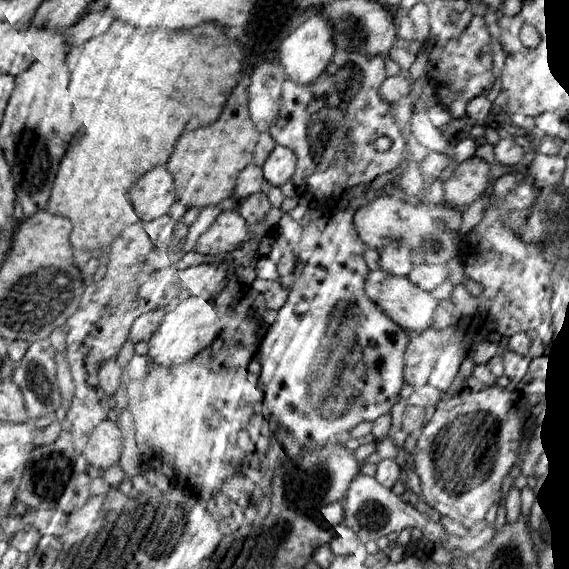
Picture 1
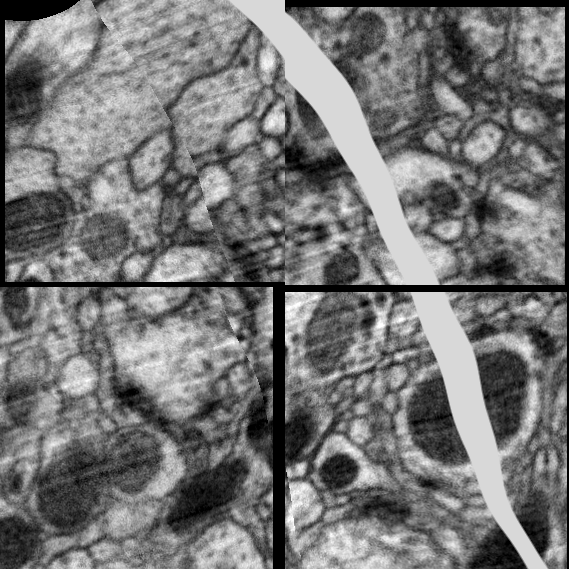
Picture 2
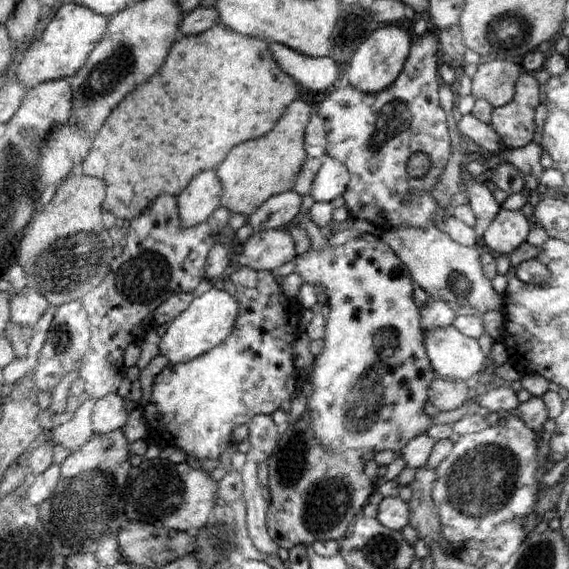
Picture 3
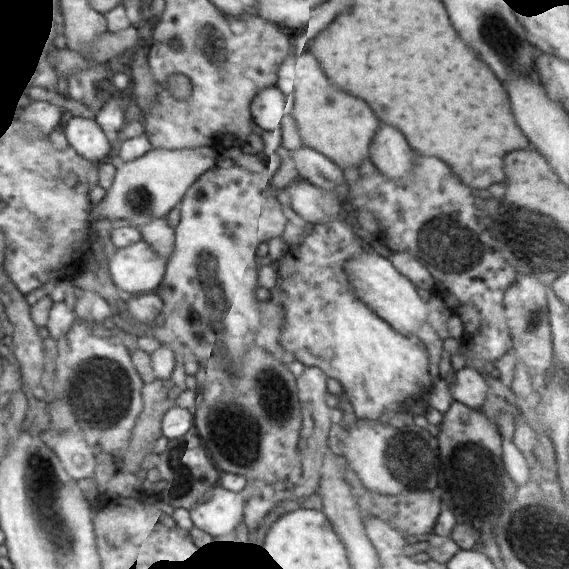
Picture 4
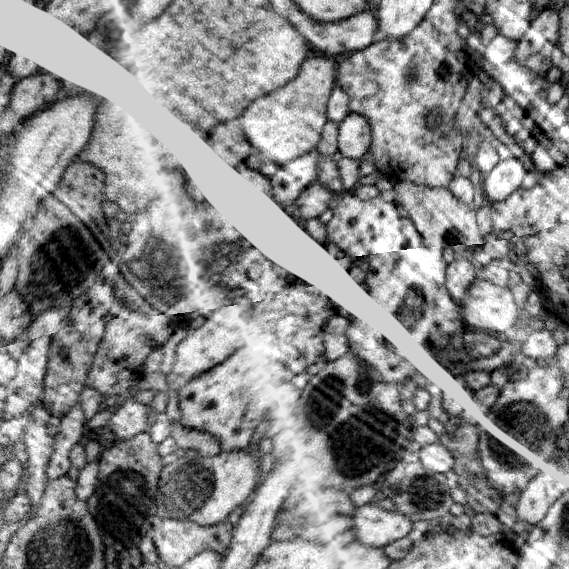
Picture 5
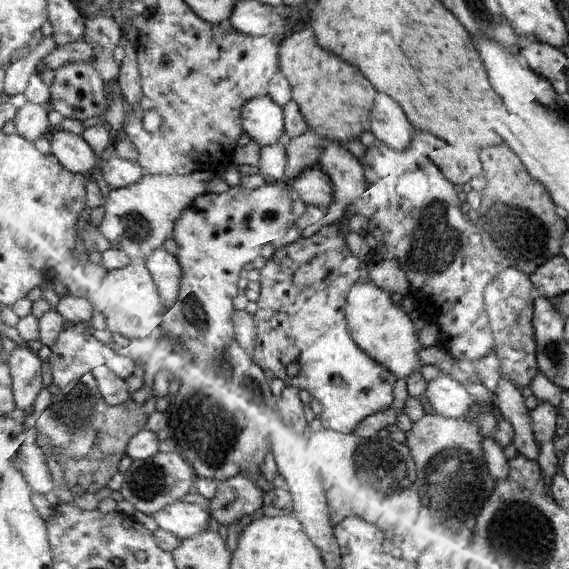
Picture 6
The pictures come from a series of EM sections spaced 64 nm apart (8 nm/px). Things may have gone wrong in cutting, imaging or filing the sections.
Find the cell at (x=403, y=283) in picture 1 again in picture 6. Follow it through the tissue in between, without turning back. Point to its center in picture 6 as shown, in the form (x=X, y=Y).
(x=130, y=291)

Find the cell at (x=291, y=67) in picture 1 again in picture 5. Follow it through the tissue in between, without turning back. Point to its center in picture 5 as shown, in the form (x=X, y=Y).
(x=406, y=3)

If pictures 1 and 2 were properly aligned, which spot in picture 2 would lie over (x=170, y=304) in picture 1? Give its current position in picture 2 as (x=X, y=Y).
(x=156, y=250)

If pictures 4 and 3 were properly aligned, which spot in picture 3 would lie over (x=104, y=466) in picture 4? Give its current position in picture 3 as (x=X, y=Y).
(x=469, y=551)

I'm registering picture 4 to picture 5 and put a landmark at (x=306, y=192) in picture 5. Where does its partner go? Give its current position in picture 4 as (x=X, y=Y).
(x=311, y=189)

